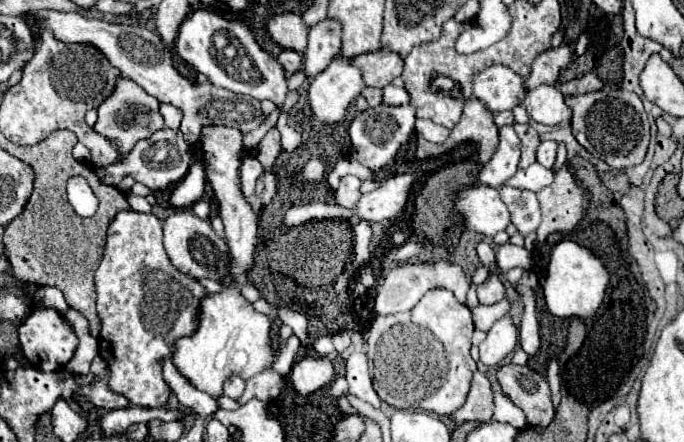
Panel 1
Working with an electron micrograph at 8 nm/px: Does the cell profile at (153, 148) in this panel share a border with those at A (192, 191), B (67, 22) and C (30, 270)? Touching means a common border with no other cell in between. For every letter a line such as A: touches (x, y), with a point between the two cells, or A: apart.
A: touches (184, 175)
B: touches (183, 137)
C: touches (101, 180)

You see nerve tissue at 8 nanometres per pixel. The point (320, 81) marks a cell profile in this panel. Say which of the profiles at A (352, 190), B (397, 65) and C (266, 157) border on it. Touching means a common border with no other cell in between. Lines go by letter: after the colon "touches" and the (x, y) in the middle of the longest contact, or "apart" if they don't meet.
A: apart
B: touches (361, 71)
C: apart

